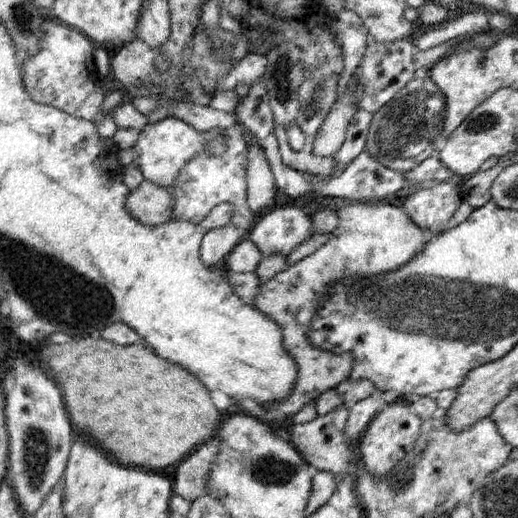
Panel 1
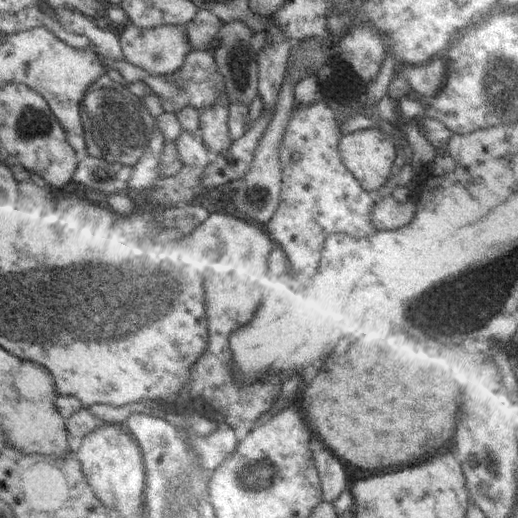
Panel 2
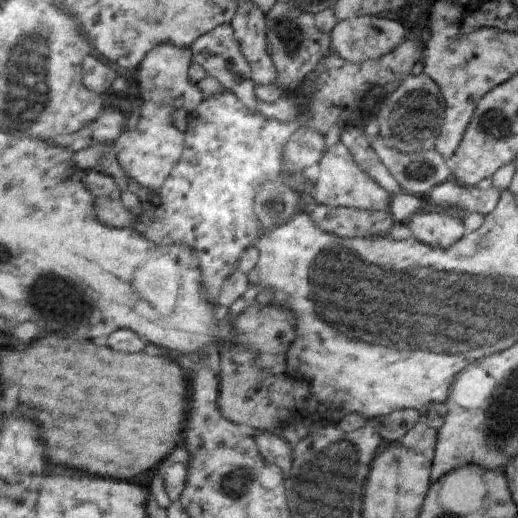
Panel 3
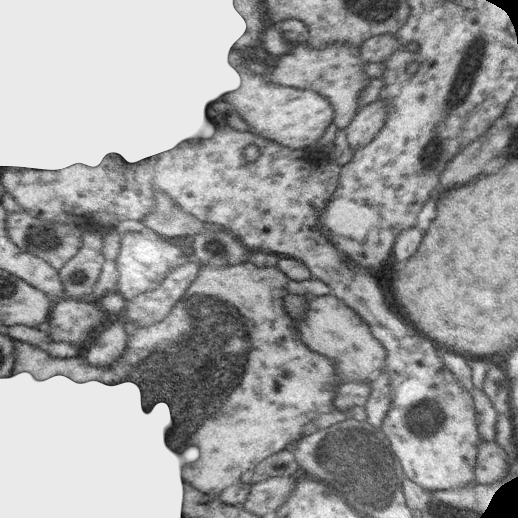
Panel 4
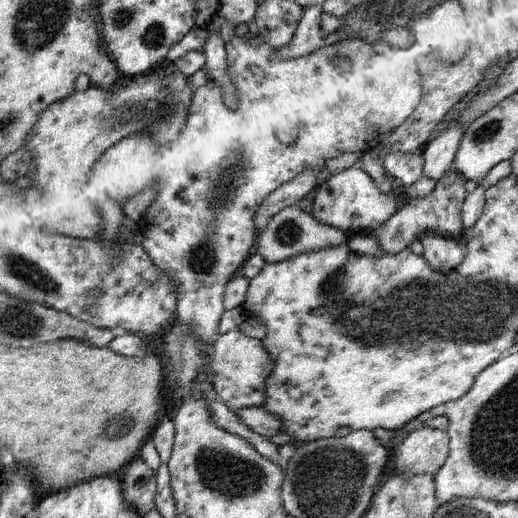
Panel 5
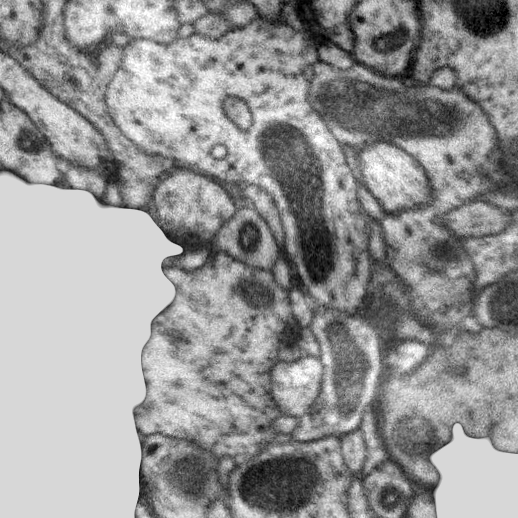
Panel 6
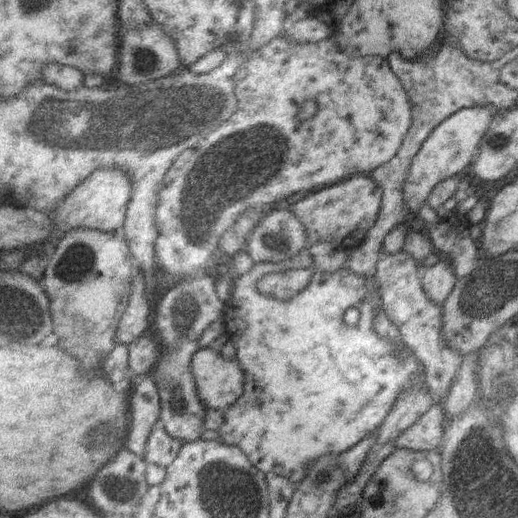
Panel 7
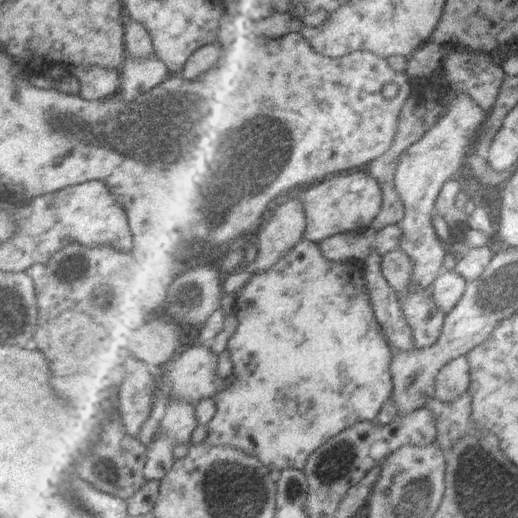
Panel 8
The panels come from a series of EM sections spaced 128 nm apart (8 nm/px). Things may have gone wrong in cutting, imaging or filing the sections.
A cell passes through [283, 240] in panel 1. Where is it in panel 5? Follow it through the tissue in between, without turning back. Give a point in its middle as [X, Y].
[365, 349]

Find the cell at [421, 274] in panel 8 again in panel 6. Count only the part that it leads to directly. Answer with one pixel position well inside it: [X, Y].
[73, 139]

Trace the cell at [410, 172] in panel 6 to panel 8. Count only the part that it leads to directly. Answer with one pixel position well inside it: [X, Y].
[87, 214]

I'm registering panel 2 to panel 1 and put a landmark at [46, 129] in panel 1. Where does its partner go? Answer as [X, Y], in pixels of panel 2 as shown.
[489, 142]

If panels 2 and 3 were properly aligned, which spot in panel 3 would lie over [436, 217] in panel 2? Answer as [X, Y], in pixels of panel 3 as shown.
[90, 213]

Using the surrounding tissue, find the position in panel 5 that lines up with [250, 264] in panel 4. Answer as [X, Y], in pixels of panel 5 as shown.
[270, 259]

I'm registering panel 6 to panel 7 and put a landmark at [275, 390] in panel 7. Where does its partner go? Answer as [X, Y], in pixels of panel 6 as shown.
[242, 390]

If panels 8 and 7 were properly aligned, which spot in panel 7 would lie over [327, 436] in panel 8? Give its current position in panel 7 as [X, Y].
[317, 446]

